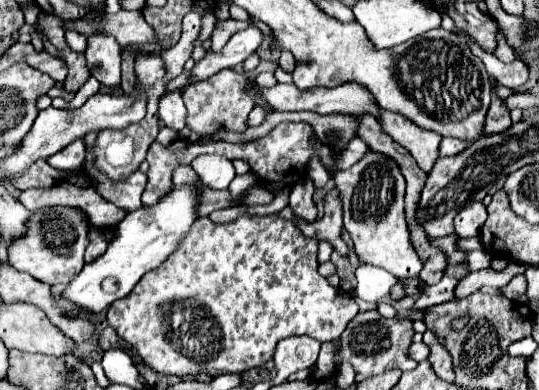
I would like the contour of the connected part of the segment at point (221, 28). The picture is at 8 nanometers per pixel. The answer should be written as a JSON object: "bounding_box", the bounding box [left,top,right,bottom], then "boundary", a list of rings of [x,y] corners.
{"bounding_box":[211,19,249,52],"boundary":[[[217,19],[215,28],[211,36],[211,52],[221,52],[227,40],[236,32],[244,30],[249,23],[234,19],[220,20]]]}

